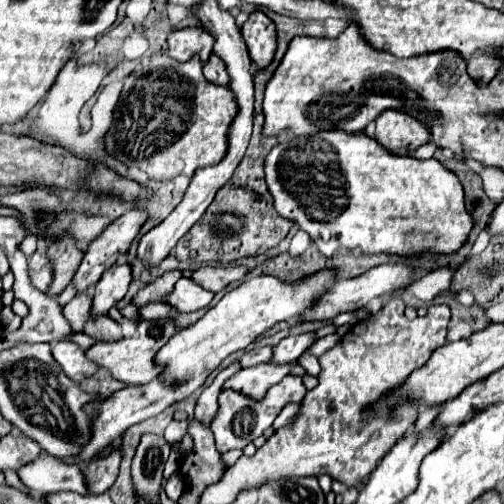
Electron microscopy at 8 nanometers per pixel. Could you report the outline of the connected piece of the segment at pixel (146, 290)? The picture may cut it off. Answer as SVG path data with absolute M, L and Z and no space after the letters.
M178 270L164 272L154 282L150 282L142 290L138 290L138 294L132 298L132 304L134 306L144 306L144 304L150 304L150 302L162 302L172 292L172 288L174 288L174 284L180 276L182 274Z

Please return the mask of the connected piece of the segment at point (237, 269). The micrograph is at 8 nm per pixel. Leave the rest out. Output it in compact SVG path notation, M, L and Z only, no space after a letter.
M202 266L190 278L210 292L220 292L230 282L244 278L246 272L248 272L246 266Z

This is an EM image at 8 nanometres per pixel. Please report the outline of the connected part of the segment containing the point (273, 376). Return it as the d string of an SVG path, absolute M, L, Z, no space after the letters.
M296 362L292 364L284 364L284 366L274 366L274 364L258 364L258 366L252 366L252 368L242 368L240 372L236 372L232 378L228 378L222 386L222 390L230 388L230 390L236 390L252 400L262 400L264 394L268 392L270 386L278 384L288 372L290 368L294 366Z

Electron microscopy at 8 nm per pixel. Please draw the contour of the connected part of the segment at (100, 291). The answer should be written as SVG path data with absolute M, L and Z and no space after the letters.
M128 262L112 264L100 278L94 288L94 304L92 316L106 314L118 300L122 300L128 292L128 284L132 280L132 266Z

